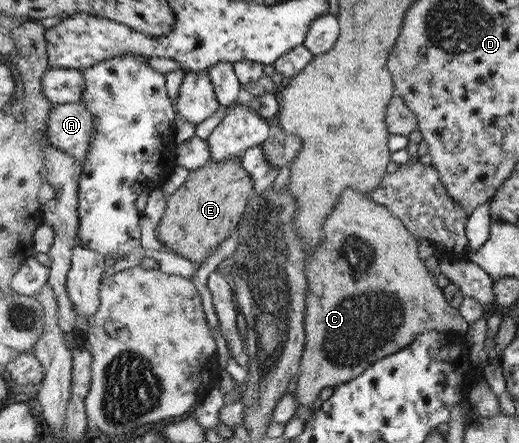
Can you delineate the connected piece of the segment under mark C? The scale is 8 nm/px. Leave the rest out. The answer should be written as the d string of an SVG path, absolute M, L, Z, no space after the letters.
M349 188L344 190L338 203L327 217L328 223L324 222L324 243L317 247L314 253L310 255L308 265L306 267L306 274L308 275L310 290L307 293L307 351L304 355L303 366L301 367L301 374L298 378L298 388L294 393L294 397L299 401L299 409L295 417L303 417L306 419L311 412L310 408L312 402L319 397L319 392L324 390L324 387L341 386L342 383L351 382L352 379L358 378L364 370L368 370L374 363L387 357L388 355L396 354L404 347L411 346L411 343L420 335L428 330L450 331L466 331L469 329L469 323L460 316L459 310L454 309L449 303L446 303L442 289L436 285L436 281L432 279L432 275L426 269L427 265L422 263L422 259L418 257L418 241L408 233L406 224L403 223L398 216L387 208L384 204L376 203L369 195L360 192L356 188Z

